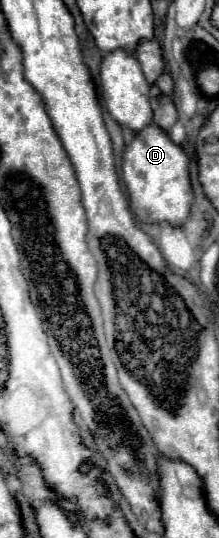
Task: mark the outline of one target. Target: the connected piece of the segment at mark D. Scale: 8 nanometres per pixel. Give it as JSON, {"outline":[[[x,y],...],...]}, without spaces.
{"outline":[[[157,124],[145,126],[141,132],[133,134],[133,140],[125,146],[123,152],[123,180],[129,190],[131,208],[141,222],[163,222],[167,220],[171,226],[181,226],[187,220],[191,206],[191,182],[189,182],[189,158],[179,144],[175,144],[165,130],[157,130]]]}

